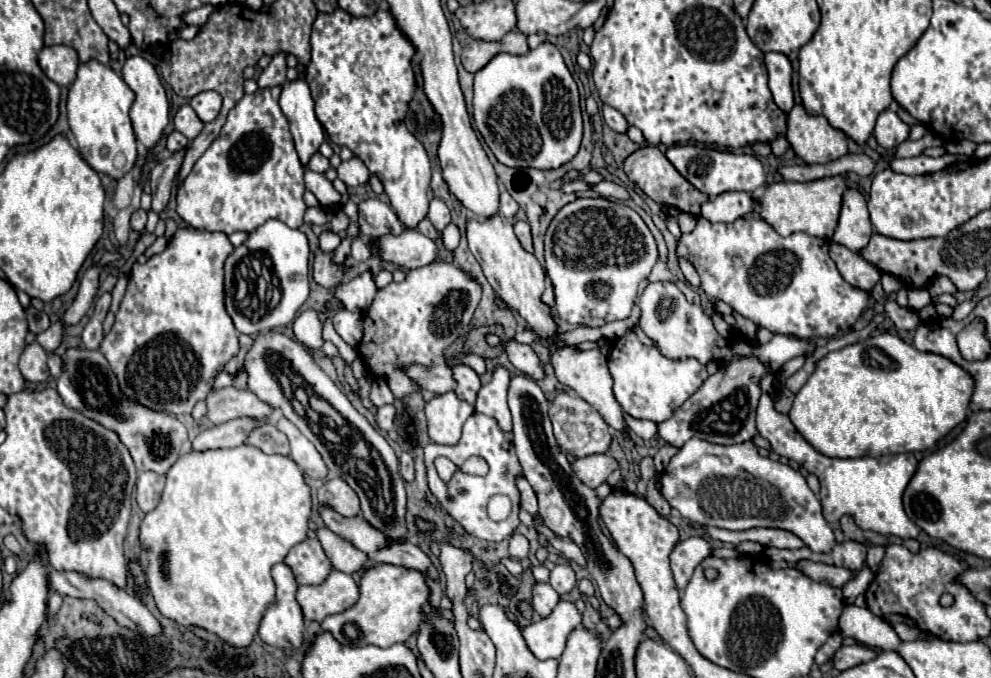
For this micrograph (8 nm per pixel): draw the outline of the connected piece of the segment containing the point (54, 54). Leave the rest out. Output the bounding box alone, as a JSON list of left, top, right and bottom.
[38,46,80,86]

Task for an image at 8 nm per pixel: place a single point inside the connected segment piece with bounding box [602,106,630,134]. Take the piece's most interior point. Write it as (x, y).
(614, 119)

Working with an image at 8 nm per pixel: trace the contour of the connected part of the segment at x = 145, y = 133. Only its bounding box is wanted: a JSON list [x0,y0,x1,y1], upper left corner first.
[122,56,170,148]

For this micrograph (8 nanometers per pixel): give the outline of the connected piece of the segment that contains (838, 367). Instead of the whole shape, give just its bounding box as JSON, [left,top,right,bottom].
[788,332,972,456]

